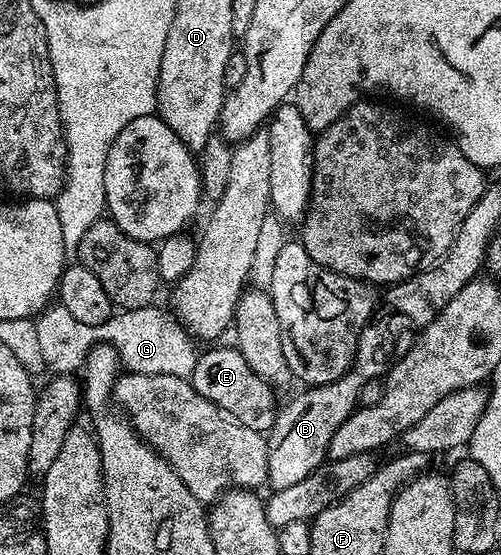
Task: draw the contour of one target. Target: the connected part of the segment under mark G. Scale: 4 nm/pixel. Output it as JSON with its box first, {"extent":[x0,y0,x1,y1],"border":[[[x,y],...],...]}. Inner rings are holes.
{"extent":[36,304,199,379],"border":[[[58,304],[50,305],[41,312],[36,319],[37,339],[40,345],[40,352],[47,368],[55,374],[75,374],[85,365],[88,354],[98,344],[109,344],[113,346],[115,353],[118,354],[120,365],[127,371],[141,374],[168,374],[170,377],[185,377],[190,379],[193,370],[196,369],[196,362],[199,357],[198,350],[194,346],[195,342],[186,328],[175,320],[167,311],[163,312],[150,304],[145,307],[126,308],[112,313],[110,318],[100,324],[100,326],[86,325],[80,322],[69,310]]]}

